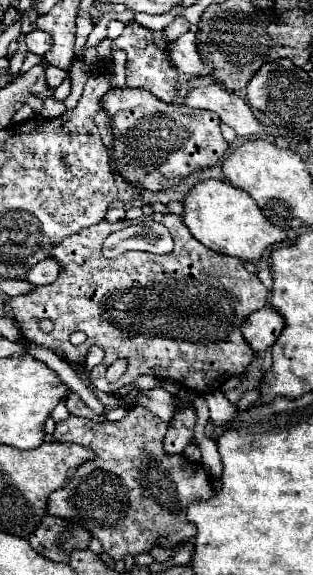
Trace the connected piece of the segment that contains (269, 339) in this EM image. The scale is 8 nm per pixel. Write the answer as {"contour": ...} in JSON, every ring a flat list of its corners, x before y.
{"contour":[[265,304,263,308,249,314,249,318,243,322,243,336,255,352,263,352,269,346,273,346,283,326,285,326,285,320,281,312]]}

